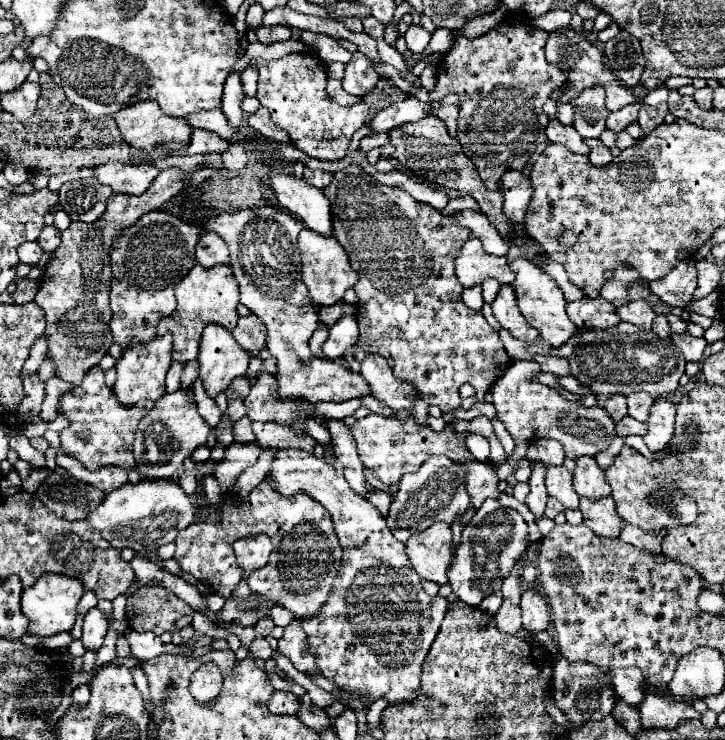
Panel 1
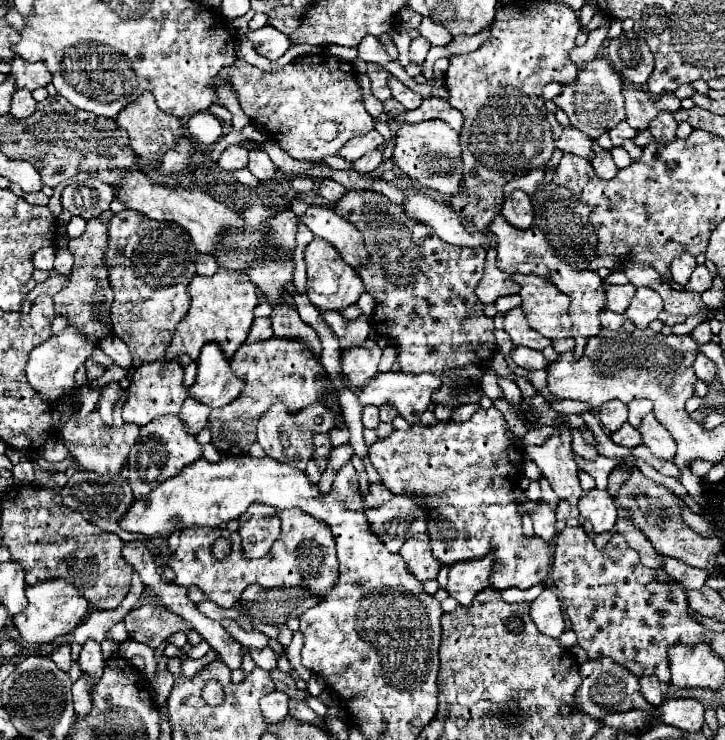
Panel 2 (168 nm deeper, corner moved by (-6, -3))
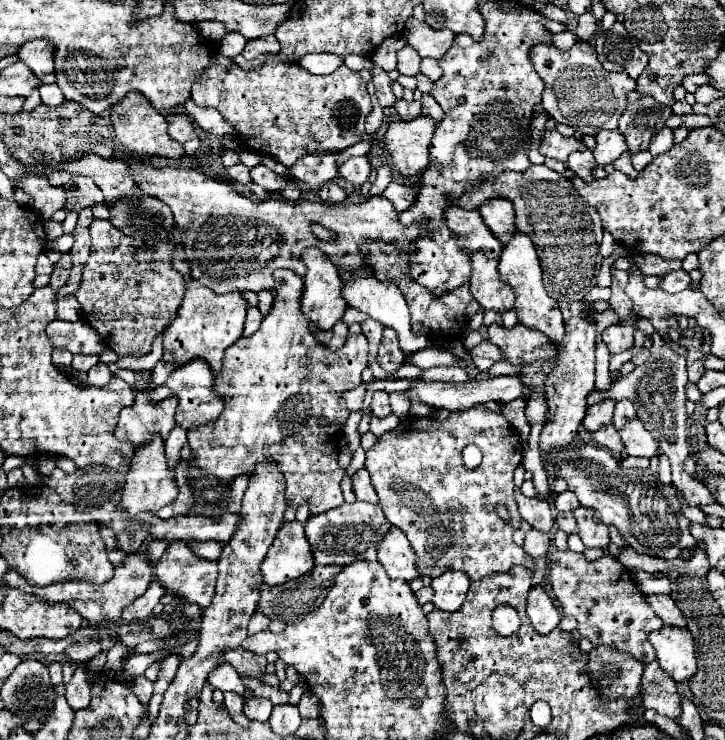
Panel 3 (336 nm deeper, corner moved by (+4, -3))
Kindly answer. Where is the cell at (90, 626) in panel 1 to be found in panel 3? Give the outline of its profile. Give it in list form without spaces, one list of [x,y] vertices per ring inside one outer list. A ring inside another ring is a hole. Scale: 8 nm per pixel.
[[[76,667],[70,685],[66,685],[66,699],[74,711],[86,709],[90,705],[90,683],[84,667]]]

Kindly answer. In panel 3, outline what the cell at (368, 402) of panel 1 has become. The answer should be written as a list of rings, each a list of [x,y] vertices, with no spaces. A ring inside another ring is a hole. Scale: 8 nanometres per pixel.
[[[376,391],[374,393],[374,399],[372,399],[372,413],[376,417],[388,417],[392,411],[390,411],[390,403],[388,403],[388,393],[386,391]]]

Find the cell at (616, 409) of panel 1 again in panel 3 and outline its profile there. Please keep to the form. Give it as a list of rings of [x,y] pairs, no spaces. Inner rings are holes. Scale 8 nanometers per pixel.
[[[604,399],[604,401],[600,401],[598,405],[592,405],[592,407],[586,411],[586,417],[584,417],[584,421],[582,421],[584,429],[590,431],[590,433],[594,433],[594,431],[598,431],[600,427],[610,425],[610,423],[612,423],[614,405],[616,405],[616,401],[612,401],[612,399]]]

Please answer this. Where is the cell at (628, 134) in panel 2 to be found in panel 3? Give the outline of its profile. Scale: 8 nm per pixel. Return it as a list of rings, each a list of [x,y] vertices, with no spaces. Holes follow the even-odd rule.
[[[618,129],[614,131],[598,131],[596,135],[596,149],[594,149],[594,159],[598,165],[608,165],[616,157],[620,157],[628,147],[624,143],[624,135],[620,135]]]

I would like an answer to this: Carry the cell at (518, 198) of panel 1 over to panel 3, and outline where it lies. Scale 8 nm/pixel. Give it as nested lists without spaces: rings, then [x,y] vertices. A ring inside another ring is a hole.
[[[488,199],[478,207],[478,211],[488,229],[506,245],[512,239],[512,233],[516,233],[512,203],[508,203],[508,199]]]

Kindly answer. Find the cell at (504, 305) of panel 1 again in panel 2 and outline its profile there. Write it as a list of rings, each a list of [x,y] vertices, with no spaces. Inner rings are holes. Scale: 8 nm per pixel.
[[[514,307],[512,311],[508,311],[504,315],[504,331],[510,335],[514,345],[530,347],[530,349],[536,349],[536,351],[542,351],[544,347],[550,345],[550,339],[546,339],[544,335],[538,335],[538,331],[534,331],[528,325],[526,315],[520,307]]]

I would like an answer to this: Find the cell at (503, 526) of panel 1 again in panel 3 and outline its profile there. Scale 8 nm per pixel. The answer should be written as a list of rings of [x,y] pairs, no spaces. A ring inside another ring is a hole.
[[[446,571],[444,575],[432,579],[434,589],[432,603],[442,611],[456,611],[464,603],[468,587],[470,587],[468,575],[462,575],[462,571]]]

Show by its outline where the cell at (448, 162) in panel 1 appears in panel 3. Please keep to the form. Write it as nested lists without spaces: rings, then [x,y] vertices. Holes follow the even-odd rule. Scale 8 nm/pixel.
[[[416,117],[412,121],[390,123],[384,135],[384,145],[392,167],[410,185],[420,183],[420,175],[428,167],[428,147],[434,131],[436,121],[428,117]]]

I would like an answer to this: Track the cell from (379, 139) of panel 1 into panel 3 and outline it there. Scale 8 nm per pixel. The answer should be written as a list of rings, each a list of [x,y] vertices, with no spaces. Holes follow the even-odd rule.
[[[350,157],[340,165],[340,175],[352,185],[362,185],[370,175],[370,163],[366,157]]]

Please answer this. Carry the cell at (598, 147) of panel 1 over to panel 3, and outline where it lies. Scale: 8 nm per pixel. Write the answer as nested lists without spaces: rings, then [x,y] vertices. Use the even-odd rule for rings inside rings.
[[[580,151],[580,153],[572,153],[568,159],[568,167],[572,167],[572,171],[582,177],[584,181],[594,181],[594,179],[602,179],[606,177],[604,167],[600,167],[594,159],[592,159],[592,151]]]

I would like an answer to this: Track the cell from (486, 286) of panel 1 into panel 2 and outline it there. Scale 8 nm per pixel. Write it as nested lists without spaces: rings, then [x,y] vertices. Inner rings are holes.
[[[512,295],[512,297],[502,297],[494,307],[496,307],[500,313],[506,313],[506,311],[518,307],[518,305],[520,305],[520,297],[518,297],[518,295]]]

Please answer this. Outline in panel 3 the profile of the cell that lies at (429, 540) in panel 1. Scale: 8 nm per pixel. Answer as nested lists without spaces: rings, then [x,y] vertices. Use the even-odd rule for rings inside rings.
[[[392,527],[390,533],[378,543],[378,561],[392,579],[412,581],[418,577],[416,553],[412,551],[404,531]]]

